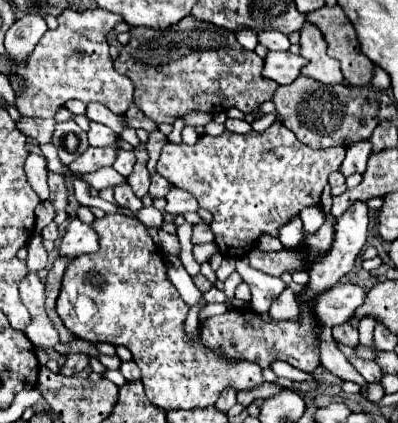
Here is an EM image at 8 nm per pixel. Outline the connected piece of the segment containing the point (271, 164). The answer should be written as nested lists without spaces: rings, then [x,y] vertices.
[[[276,120],[264,132],[234,134],[224,130],[220,136],[204,134],[194,146],[166,142],[156,172],[172,186],[188,190],[200,208],[214,214],[210,228],[218,252],[226,258],[240,258],[246,256],[262,232],[278,236],[278,226],[300,214],[302,208],[320,204],[320,194],[330,174],[340,168],[344,154],[346,148],[342,146],[312,150]]]

